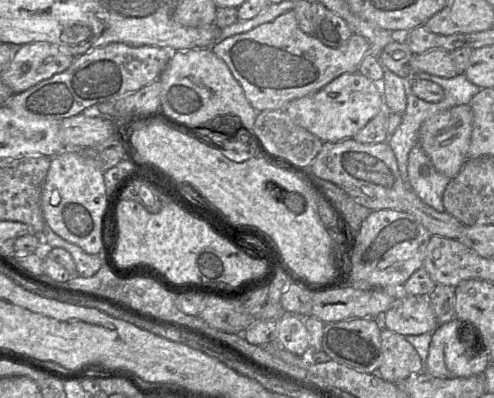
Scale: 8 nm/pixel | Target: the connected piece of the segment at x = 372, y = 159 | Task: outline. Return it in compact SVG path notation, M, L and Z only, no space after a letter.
M348 138L338 142L324 142L321 151L308 168L316 177L336 184L357 203L372 211L394 209L413 215L431 236L459 239L466 226L448 212L438 212L424 203L409 184L403 181L395 154L387 141L364 144Z

